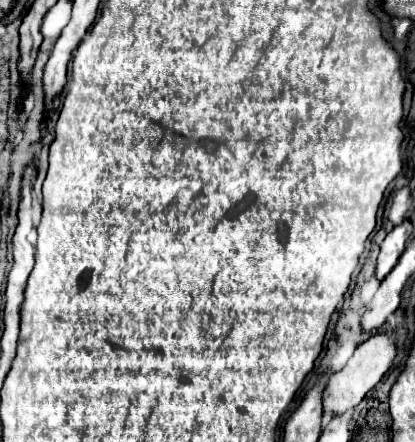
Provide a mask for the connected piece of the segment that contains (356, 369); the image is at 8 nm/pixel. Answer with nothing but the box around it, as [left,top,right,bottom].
[322,332,396,418]

